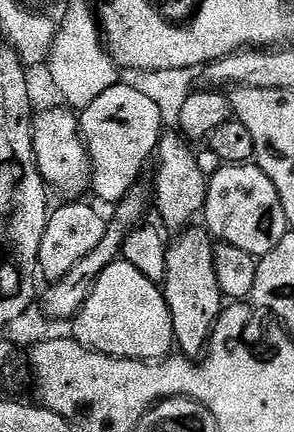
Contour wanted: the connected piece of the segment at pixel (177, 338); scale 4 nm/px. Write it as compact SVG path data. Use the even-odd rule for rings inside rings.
M190 226L179 231L169 241L166 257L168 270L164 295L172 318L172 330L177 351L187 358L198 358L210 347L212 334L218 316L224 307L220 282L216 282L214 261L215 241L205 227Z

